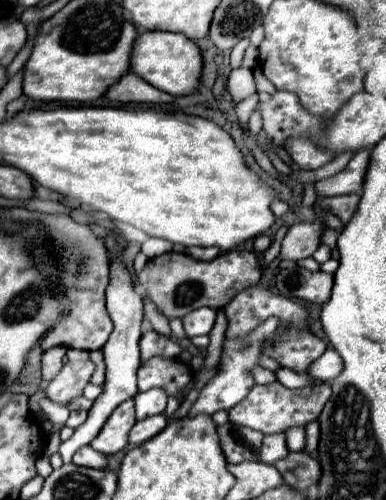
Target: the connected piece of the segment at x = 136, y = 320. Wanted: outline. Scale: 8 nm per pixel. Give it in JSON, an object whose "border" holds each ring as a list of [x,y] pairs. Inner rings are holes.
{"border":[[[122,257],[116,259],[116,263],[110,265],[110,285],[106,289],[106,307],[110,313],[110,319],[114,321],[114,331],[108,339],[108,343],[102,347],[104,351],[104,361],[106,361],[106,381],[104,381],[104,393],[94,401],[94,407],[90,409],[90,415],[86,419],[84,425],[80,425],[74,435],[68,441],[60,443],[60,457],[64,463],[72,463],[72,455],[78,451],[78,447],[88,445],[98,431],[102,429],[102,425],[106,423],[108,415],[122,403],[128,399],[134,399],[138,395],[138,387],[136,387],[136,371],[140,367],[140,349],[138,349],[138,341],[142,337],[142,295],[138,293],[138,289],[134,287],[134,277],[128,271],[126,263],[122,261]]]}

